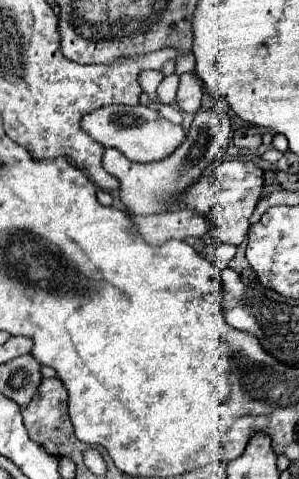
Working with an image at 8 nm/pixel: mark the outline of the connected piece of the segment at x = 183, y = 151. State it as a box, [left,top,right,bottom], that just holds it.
[103,101,231,215]

